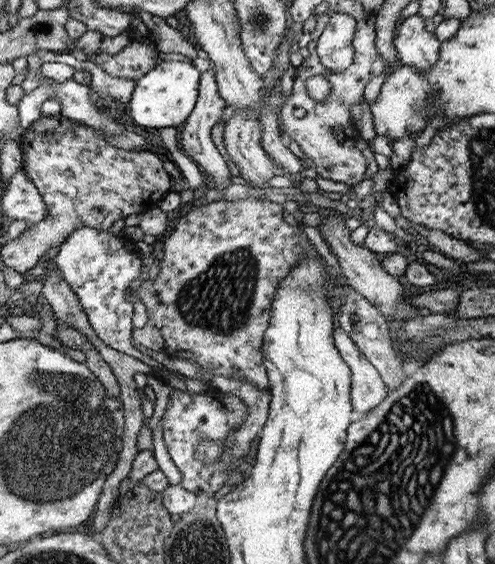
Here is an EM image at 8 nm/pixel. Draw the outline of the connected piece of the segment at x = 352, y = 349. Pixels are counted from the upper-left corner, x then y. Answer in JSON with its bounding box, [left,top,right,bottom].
[334,327,388,416]

